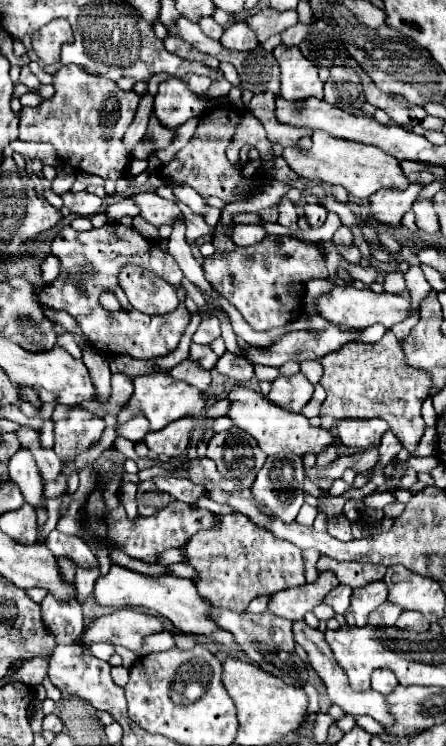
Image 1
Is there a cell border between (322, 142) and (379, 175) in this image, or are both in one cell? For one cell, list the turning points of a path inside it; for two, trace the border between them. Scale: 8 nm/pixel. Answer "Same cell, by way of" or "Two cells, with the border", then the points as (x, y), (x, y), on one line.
Same cell, by way of (368, 173)

